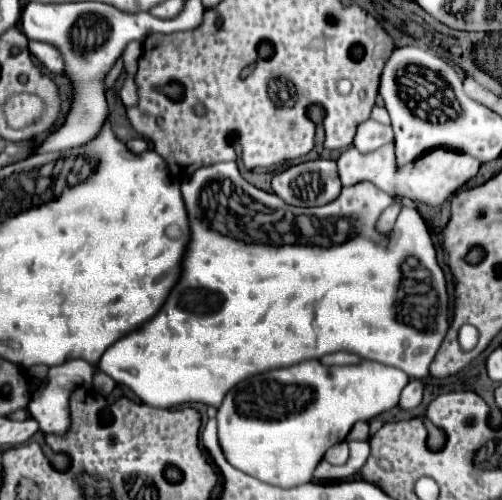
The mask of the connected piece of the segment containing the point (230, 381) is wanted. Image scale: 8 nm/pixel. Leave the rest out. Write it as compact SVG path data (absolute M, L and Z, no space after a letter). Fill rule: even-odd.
M219 162L215 166L203 166L199 168L187 182L181 184L181 194L183 194L183 200L185 200L185 208L187 208L187 216L189 216L189 230L191 230L191 238L189 238L189 244L185 248L185 256L181 260L181 274L179 274L179 280L177 284L173 286L171 294L167 296L165 304L161 306L161 310L149 320L145 322L141 328L125 334L123 338L119 338L115 344L111 344L105 354L101 356L97 366L93 366L83 359L69 360L61 366L55 366L49 369L47 378L43 380L43 384L35 390L35 394L31 396L31 402L27 406L29 414L39 422L39 428L43 434L65 434L69 430L69 396L73 390L81 386L91 386L92 378L97 370L103 370L105 374L109 374L117 384L125 384L127 388L131 388L145 404L149 406L155 406L155 408L171 408L171 406L177 406L177 404L185 404L185 402L201 402L201 404L207 404L207 406L219 406L223 396L231 390L231 386L235 386L239 380L243 378L249 378L249 376L255 376L255 374L261 374L261 372L267 372L271 368L285 368L285 366L293 366L293 364L299 364L303 360L319 360L323 354L329 354L329 352L337 352L337 350L345 350L345 352L353 352L361 358L369 358L369 360L375 360L375 362L381 362L381 364L387 364L387 366L393 366L393 368L399 368L403 370L409 378L427 378L429 376L429 364L431 360L435 358L435 352L439 350L445 334L447 334L447 328L449 328L449 322L447 322L447 288L445 288L445 276L443 276L443 270L439 268L437 264L437 254L435 254L435 246L433 246L433 240L431 240L431 234L425 226L425 220L421 218L421 214L415 210L415 208L409 208L409 206L403 206L401 212L399 212L399 218L395 222L395 228L391 230L389 236L381 236L377 230L375 230L375 222L379 218L379 214L383 212L383 208L391 206L393 204L393 198L389 194L383 194L379 188L375 188L371 182L361 182L361 184L355 184L351 188L343 188L341 196L337 200L333 200L331 204L325 204L325 206L319 206L319 208L313 208L313 210L307 210L307 208L295 208L287 202L283 202L277 194L269 194L269 192L263 192L255 186L251 186L241 174L239 174L239 168L235 162ZM409 258L417 258L419 264L423 268L427 268L427 272L431 274L431 288L437 296L437 306L435 310L427 312L427 316L421 320L421 326L411 326L411 324L405 324L397 318L397 308L395 308L395 302L397 302L397 290L399 290L399 284L401 284L401 264Z

